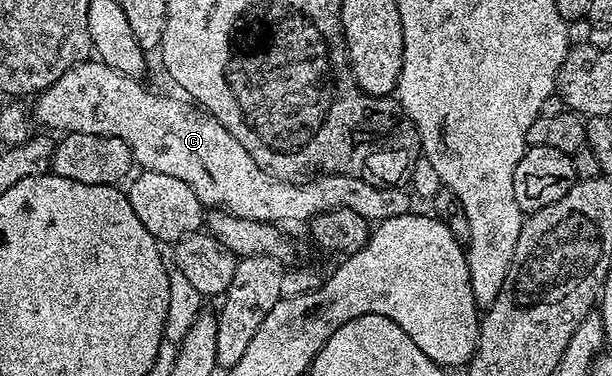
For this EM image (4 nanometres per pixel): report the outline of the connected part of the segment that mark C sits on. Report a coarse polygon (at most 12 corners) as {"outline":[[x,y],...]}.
{"outline":[[88,59],[34,98],[64,134],[121,139],[140,170],[234,217],[368,223],[403,187],[272,177],[215,116]]}

